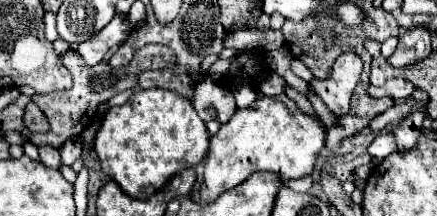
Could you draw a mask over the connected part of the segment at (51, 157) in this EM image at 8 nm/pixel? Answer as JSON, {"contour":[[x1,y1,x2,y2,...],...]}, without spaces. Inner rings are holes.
{"contour":[[41,146,39,148,39,156,41,156,41,162,45,164,45,166,51,166,51,168,61,168,63,164,61,164,61,156,59,156,59,150,55,150,55,148,51,148,51,146]]}

